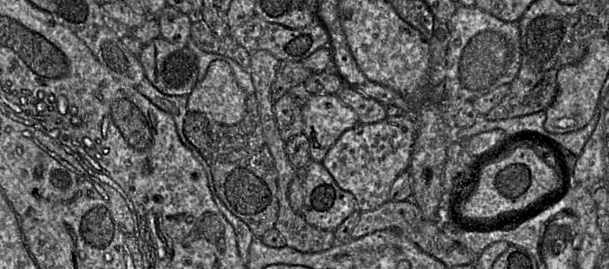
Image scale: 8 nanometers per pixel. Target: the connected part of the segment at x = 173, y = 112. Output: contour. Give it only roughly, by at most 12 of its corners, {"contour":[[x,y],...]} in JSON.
{"contour":[[146,78],[136,89],[173,117],[181,142],[200,162],[199,151],[183,132],[188,96],[166,95]]}

